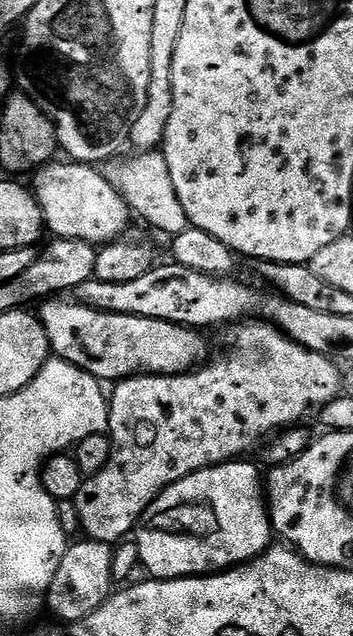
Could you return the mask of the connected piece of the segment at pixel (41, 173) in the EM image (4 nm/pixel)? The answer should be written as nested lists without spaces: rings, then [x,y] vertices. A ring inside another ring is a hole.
[[[72,160],[54,161],[36,171],[32,193],[50,235],[59,238],[78,238],[81,242],[108,244],[118,241],[129,226],[129,205],[115,192],[96,165]]]

